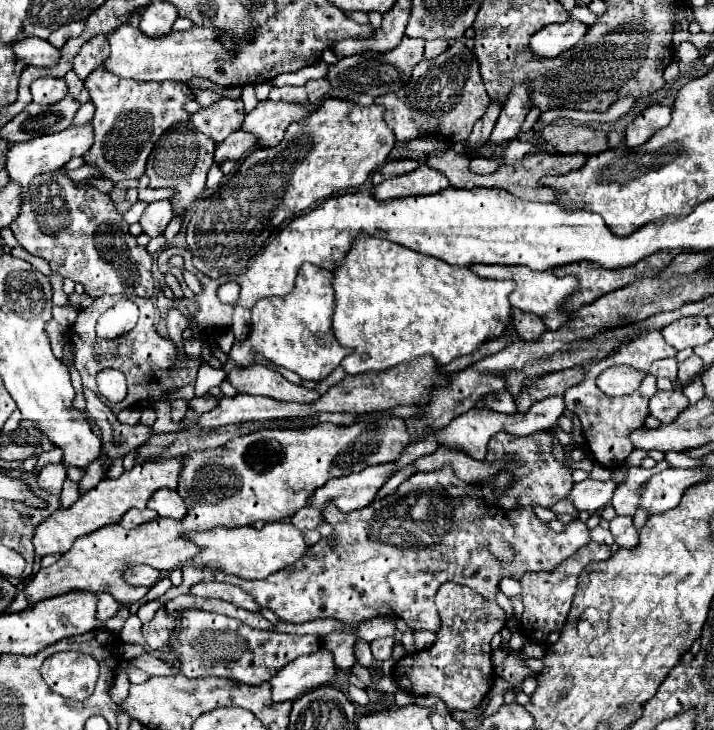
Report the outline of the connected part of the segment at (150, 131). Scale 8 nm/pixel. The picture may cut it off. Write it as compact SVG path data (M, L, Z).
M106 68L94 70L84 80L90 100L96 106L94 114L94 146L84 154L86 164L94 164L100 168L104 178L114 182L122 180L138 180L144 174L146 160L166 128L176 122L190 120L190 114L184 110L188 100L194 100L188 84L182 82L138 82L138 80L122 80L108 72Z

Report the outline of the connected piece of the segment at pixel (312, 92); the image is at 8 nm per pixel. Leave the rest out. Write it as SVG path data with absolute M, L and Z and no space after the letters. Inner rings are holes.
M320 78L320 80L308 80L306 82L306 90L308 90L308 100L312 104L320 104L322 102L322 96L330 90L330 82L326 78Z

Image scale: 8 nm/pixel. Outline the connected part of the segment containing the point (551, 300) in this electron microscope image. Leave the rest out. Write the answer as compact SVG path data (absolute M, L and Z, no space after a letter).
M472 264L472 270L480 276L480 278L492 278L492 280L512 280L516 284L514 292L510 294L510 304L518 310L524 310L524 312L532 312L532 314L538 314L544 324L554 330L554 328L560 328L568 316L572 314L564 302L566 302L566 296L570 296L574 290L578 290L578 280L574 276L554 276L552 272L544 270L544 272L534 272L530 270L528 266L500 266L500 264Z

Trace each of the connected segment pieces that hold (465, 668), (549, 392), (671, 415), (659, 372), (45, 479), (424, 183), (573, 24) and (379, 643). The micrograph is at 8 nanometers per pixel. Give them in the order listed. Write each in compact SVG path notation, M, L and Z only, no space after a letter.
M450 582L438 590L436 610L440 616L436 642L428 650L412 652L400 658L394 664L392 678L404 692L440 698L450 714L457 710L472 710L494 686L490 640L506 624L504 610L478 596L478 592Z
M570 368L570 370L546 374L542 378L538 378L538 382L534 382L532 386L524 388L514 398L514 404L516 404L518 412L528 412L528 408L538 400L544 400L550 396L562 396L570 386L580 384L582 376L584 376L584 368Z
M670 390L670 392L656 392L650 400L650 414L658 420L676 420L680 412L688 408L688 398L682 394L682 390Z
M664 358L664 360L656 360L650 368L650 374L656 378L668 378L668 380L676 380L676 372L678 372L678 362L674 358Z
M48 464L38 474L38 486L50 494L60 494L64 480L66 480L64 464Z
M422 164L418 170L414 170L410 174L384 180L380 186L372 188L372 194L378 200L392 200L392 198L402 198L402 196L436 194L450 186L452 186L450 180L442 172Z
M572 18L564 24L550 24L530 38L530 48L538 56L554 58L564 50L572 48L586 34L586 30L588 26L584 22L578 22Z
M380 638L380 640L374 640L370 644L372 648L372 654L376 660L388 660L390 654L392 654L392 646L394 646L394 638Z

